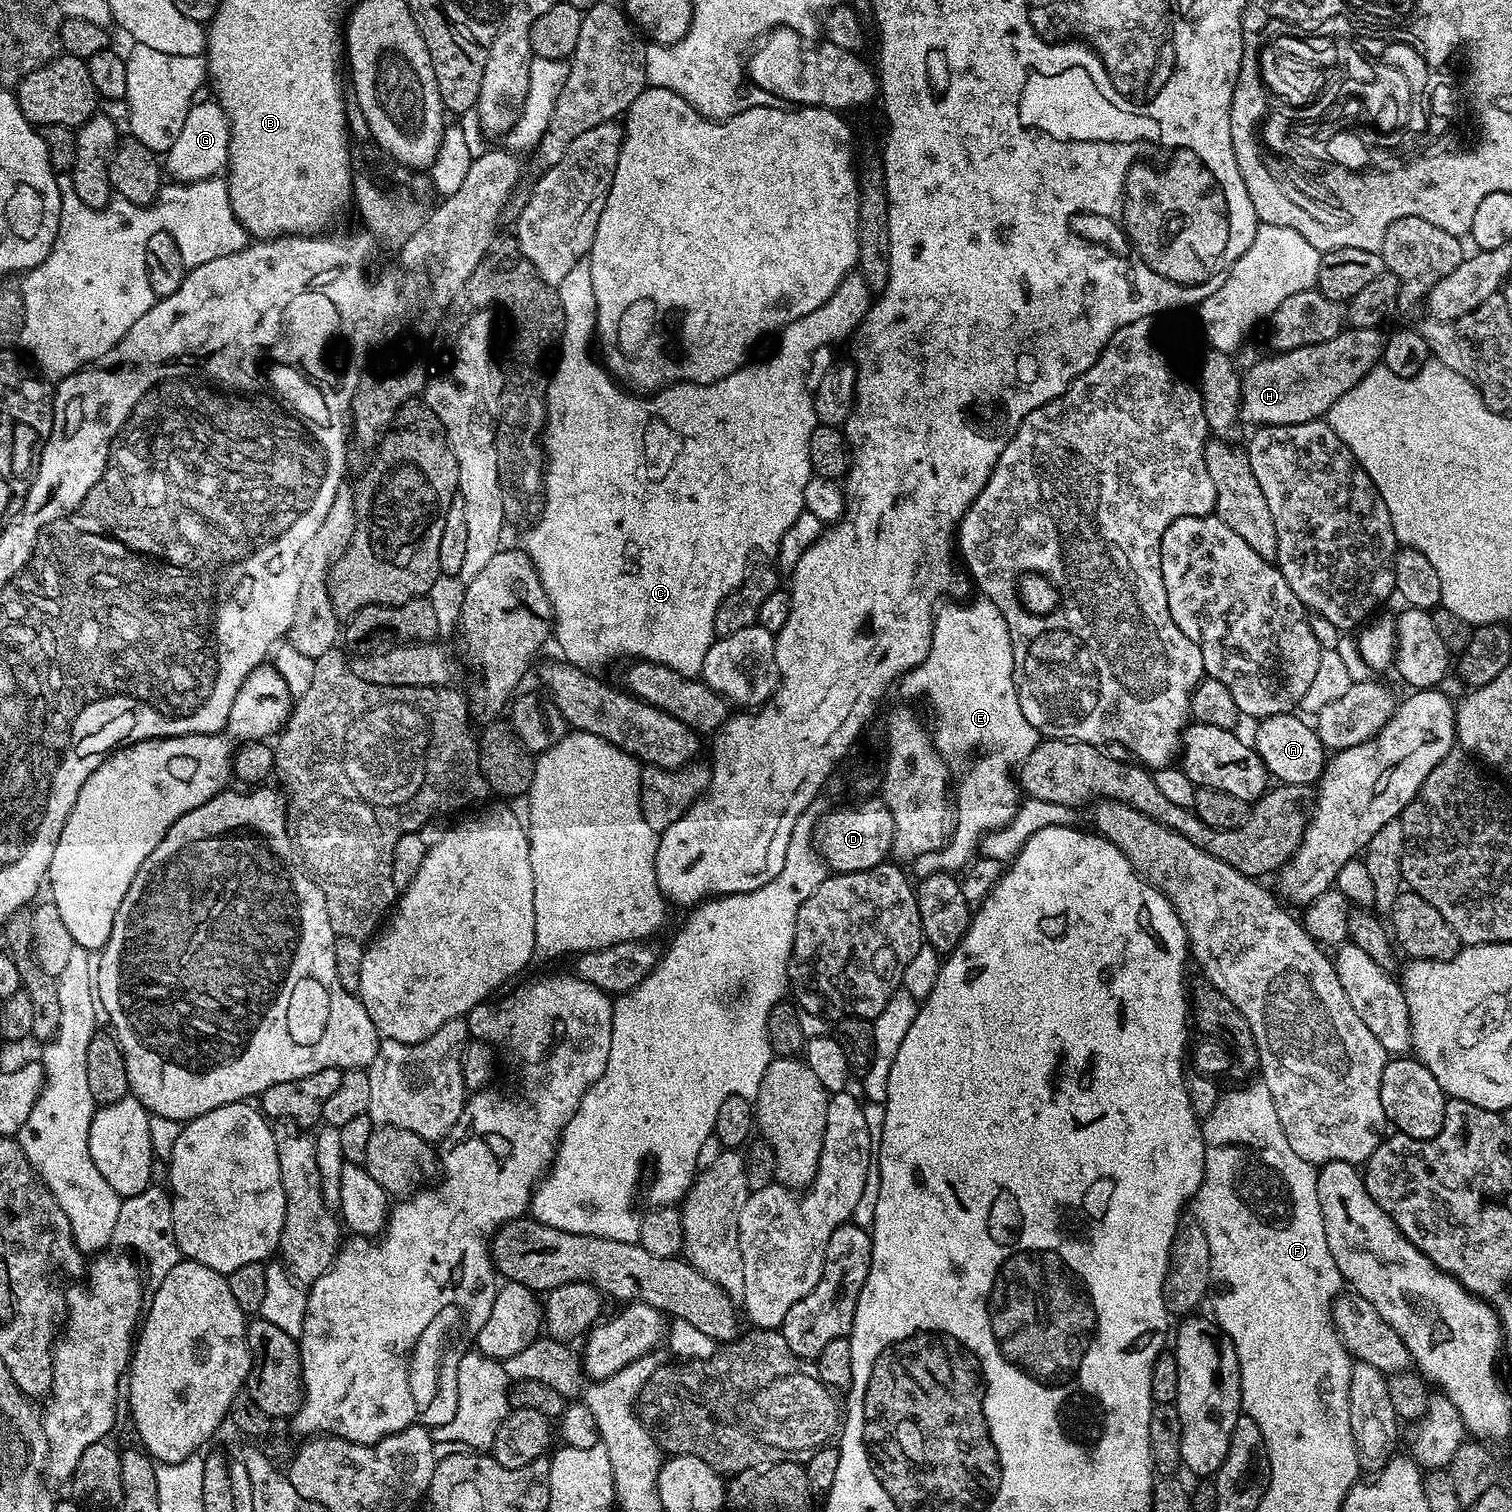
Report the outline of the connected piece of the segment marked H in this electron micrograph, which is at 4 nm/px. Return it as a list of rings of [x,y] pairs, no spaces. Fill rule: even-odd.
[[[1346,328],[1326,342],[1299,347],[1254,363],[1241,380],[1241,419],[1255,427],[1298,425],[1325,417],[1338,398],[1366,376],[1360,370],[1360,328]]]

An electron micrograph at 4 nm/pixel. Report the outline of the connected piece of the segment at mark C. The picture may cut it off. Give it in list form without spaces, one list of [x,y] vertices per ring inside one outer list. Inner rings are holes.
[[[856,270],[849,272],[834,294],[830,294],[820,312],[812,312],[808,320],[800,320],[800,324],[792,324],[792,328],[788,328],[788,336],[784,336],[784,344],[780,344],[780,356],[776,356],[776,360],[764,364],[757,359],[748,367],[748,372],[740,372],[740,376],[732,376],[732,380],[724,380],[724,384],[718,384],[716,388],[683,388],[674,384],[665,392],[637,394],[610,384],[604,376],[600,376],[600,380],[556,380],[552,385],[550,426],[543,432],[544,451],[548,454],[548,471],[542,476],[544,512],[527,529],[522,544],[534,562],[538,578],[542,578],[542,586],[552,603],[554,640],[560,643],[559,655],[567,663],[585,670],[596,670],[599,664],[632,656],[630,658],[637,661],[673,668],[684,676],[696,678],[701,675],[707,651],[714,641],[718,606],[743,584],[749,560],[748,548],[760,548],[760,516],[764,516],[764,553],[772,558],[776,556],[784,535],[806,512],[806,486],[814,475],[811,442],[816,435],[818,421],[810,382],[808,386],[810,370],[804,365],[804,360],[808,360],[808,352],[812,352],[820,340],[828,340],[835,345],[848,335],[851,337],[864,319],[864,303],[873,300],[873,293],[864,276]],[[744,492],[748,492],[748,508],[740,504],[740,500],[744,500]]]

